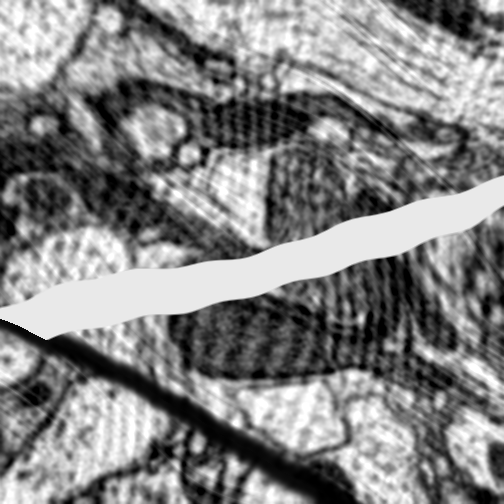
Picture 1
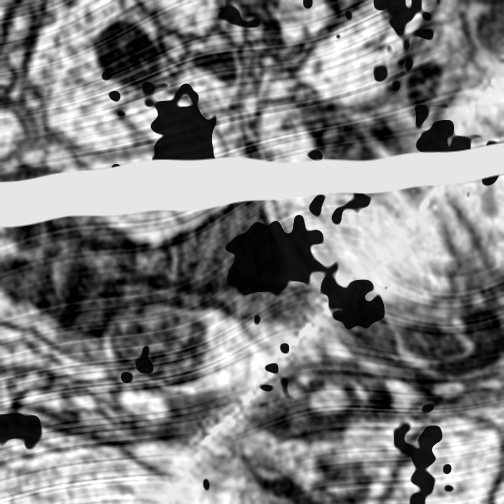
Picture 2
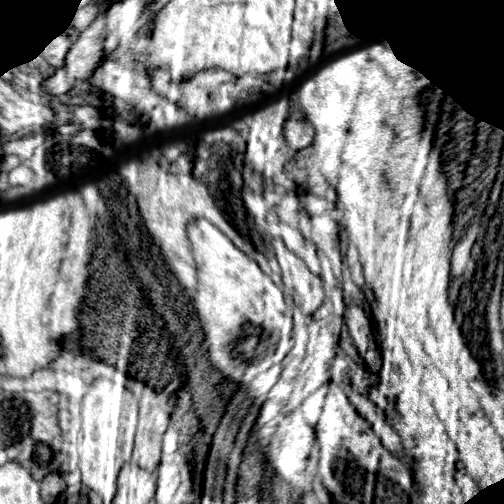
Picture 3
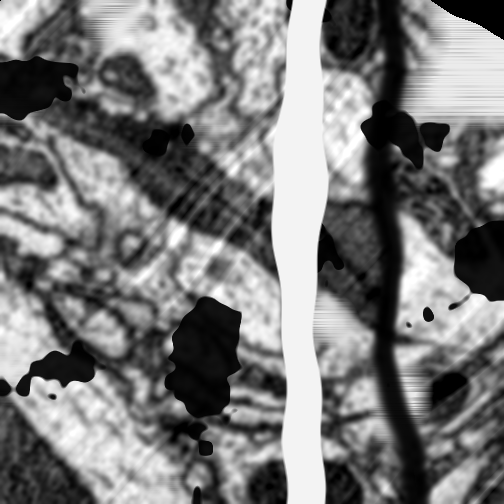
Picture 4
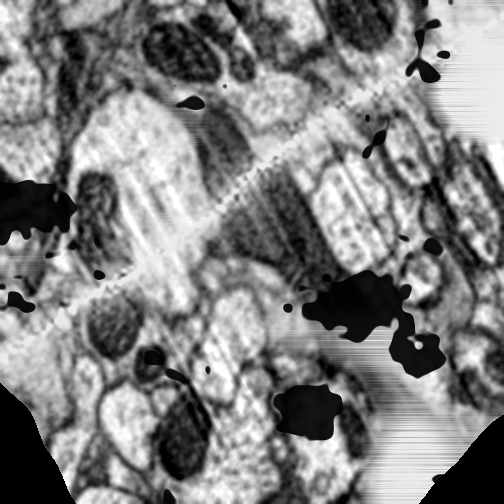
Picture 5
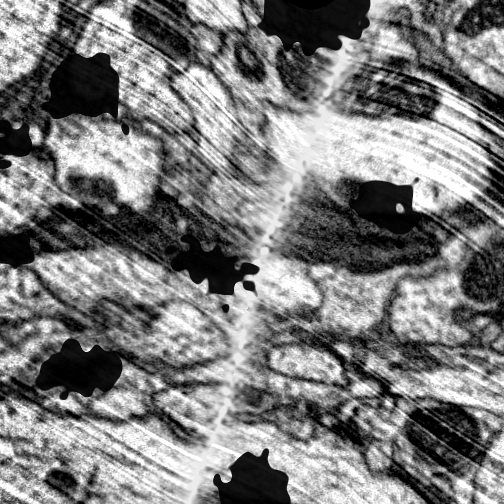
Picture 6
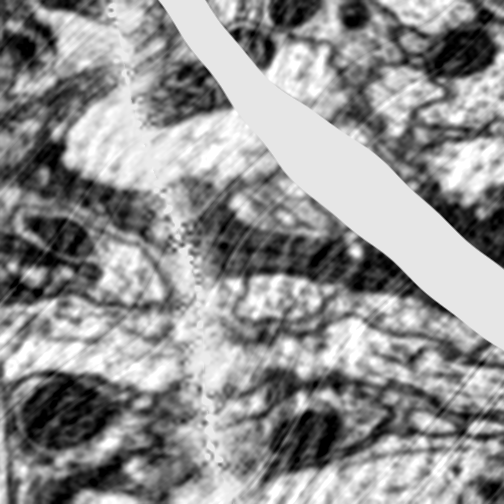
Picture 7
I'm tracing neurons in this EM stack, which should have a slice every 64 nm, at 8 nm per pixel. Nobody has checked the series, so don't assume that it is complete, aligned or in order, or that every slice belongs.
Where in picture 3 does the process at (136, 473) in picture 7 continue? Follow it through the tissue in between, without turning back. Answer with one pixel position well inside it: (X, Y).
(298, 134)

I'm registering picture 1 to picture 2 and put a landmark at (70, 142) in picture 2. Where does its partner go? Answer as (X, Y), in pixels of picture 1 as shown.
(392, 414)

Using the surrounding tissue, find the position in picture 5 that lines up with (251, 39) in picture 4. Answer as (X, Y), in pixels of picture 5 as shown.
(251, 439)

